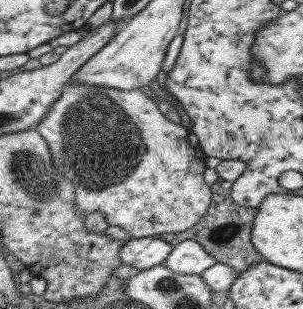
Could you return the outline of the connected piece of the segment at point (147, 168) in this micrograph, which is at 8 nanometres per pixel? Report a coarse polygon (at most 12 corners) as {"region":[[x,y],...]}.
{"region":[[70,82],[35,127],[131,238],[209,213],[210,160],[138,89]]}

